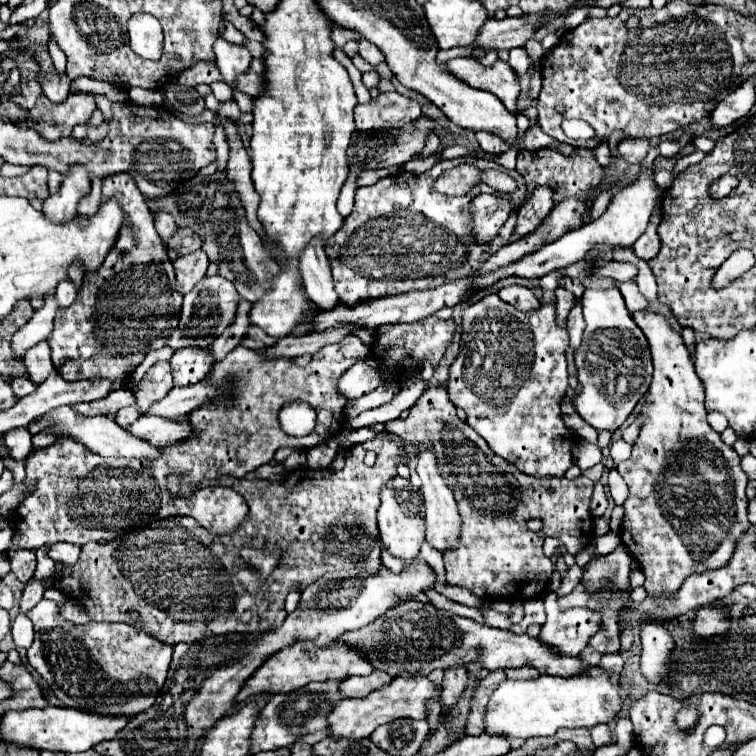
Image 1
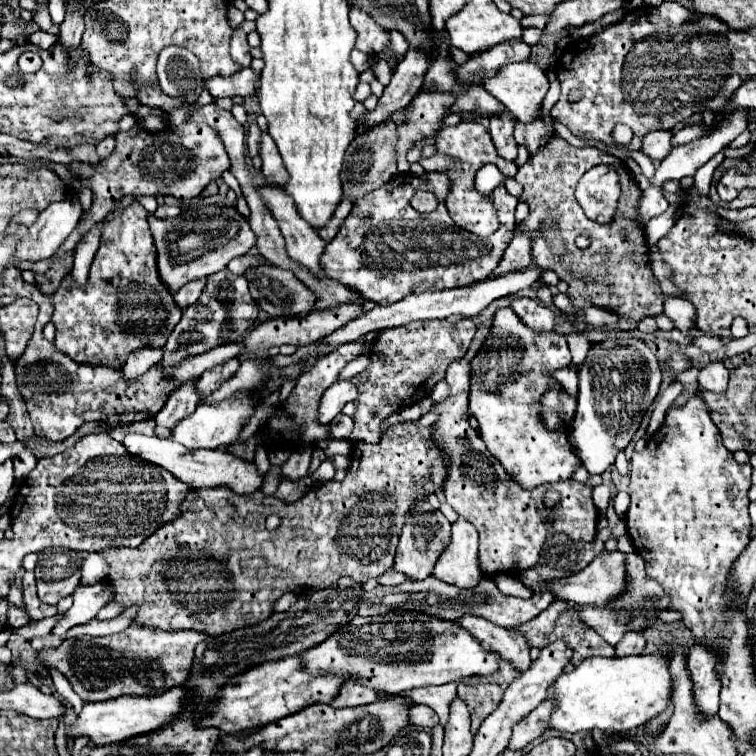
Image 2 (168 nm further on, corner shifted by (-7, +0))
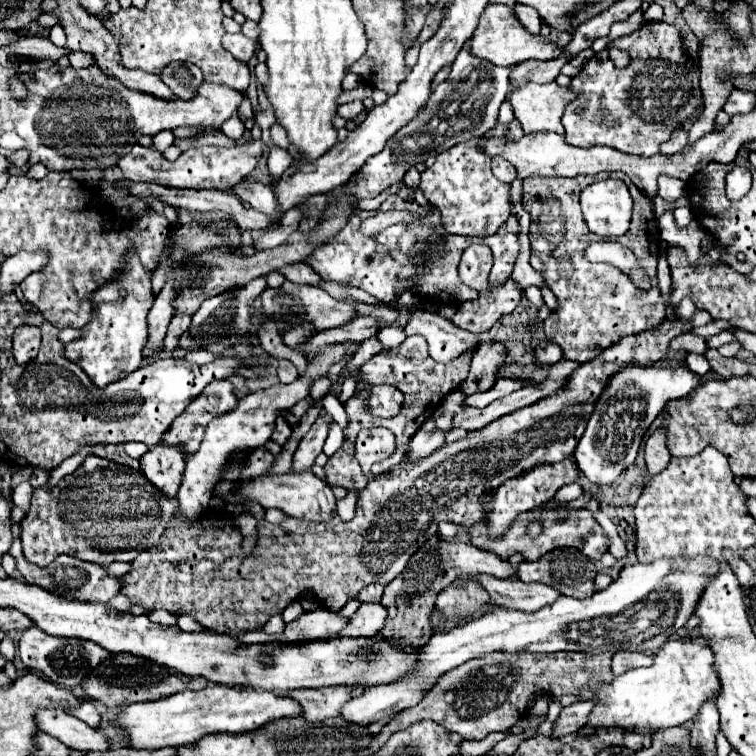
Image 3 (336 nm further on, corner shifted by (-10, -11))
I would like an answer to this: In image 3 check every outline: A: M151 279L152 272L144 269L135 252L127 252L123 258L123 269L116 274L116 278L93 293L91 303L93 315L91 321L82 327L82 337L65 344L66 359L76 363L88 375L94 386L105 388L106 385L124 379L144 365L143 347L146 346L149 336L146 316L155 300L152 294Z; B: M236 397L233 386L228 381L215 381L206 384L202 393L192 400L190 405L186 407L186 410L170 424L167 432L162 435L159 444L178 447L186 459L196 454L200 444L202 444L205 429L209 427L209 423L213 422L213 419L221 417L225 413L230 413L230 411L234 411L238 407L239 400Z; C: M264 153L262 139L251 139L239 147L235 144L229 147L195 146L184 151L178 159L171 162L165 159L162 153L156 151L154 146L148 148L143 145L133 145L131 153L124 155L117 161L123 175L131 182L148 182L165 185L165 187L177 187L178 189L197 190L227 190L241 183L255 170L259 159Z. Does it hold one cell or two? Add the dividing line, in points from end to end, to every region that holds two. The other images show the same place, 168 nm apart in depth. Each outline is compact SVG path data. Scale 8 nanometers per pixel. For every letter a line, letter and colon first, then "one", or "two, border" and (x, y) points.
A: one
B: one
C: one

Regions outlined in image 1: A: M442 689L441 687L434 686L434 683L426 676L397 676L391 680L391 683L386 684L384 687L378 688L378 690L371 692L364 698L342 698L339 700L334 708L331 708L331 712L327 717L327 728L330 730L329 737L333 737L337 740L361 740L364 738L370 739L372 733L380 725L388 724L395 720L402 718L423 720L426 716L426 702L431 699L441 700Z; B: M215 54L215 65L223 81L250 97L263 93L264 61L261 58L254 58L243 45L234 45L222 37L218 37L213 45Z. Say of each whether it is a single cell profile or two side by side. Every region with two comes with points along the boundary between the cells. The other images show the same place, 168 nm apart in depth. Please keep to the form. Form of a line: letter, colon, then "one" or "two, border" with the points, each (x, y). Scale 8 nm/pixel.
A: one
B: two, border (252, 56), (247, 70), (241, 72), (230, 84)

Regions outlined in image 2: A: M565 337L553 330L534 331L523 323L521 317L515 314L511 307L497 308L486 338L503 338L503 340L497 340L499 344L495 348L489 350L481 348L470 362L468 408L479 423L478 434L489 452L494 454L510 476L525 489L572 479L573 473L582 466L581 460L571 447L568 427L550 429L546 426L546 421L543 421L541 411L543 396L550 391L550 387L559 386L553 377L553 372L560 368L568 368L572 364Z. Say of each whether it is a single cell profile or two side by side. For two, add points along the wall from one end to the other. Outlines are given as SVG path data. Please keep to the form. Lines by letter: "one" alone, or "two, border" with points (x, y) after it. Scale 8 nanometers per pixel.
A: one

